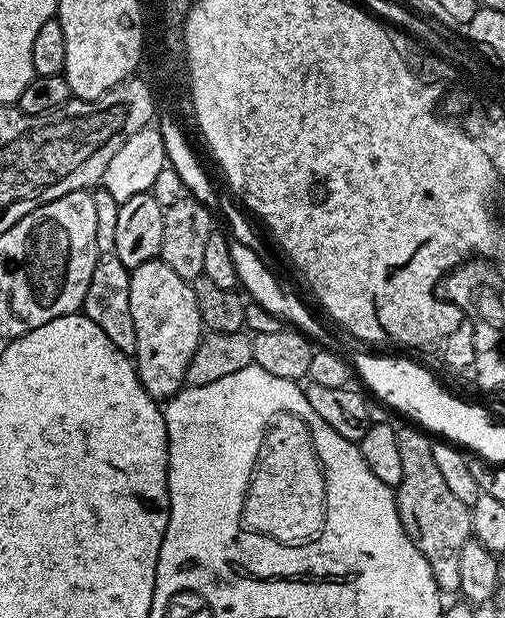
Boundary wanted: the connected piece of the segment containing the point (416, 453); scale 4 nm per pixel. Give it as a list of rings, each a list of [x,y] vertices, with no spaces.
[[[400,426],[397,430],[397,449],[401,452],[401,481],[394,488],[395,504],[401,525],[413,541],[413,545],[429,561],[433,581],[440,592],[458,592],[461,585],[461,545],[465,545],[471,534],[471,508],[449,490],[441,478],[433,457],[433,439],[418,426]]]

